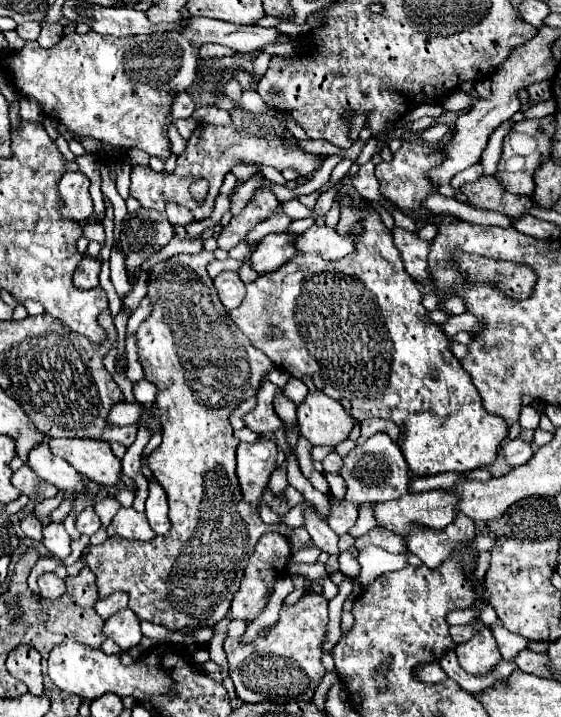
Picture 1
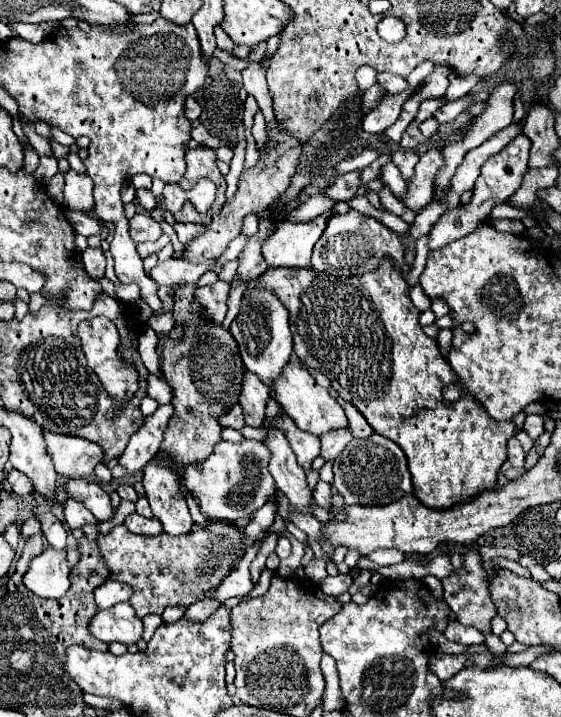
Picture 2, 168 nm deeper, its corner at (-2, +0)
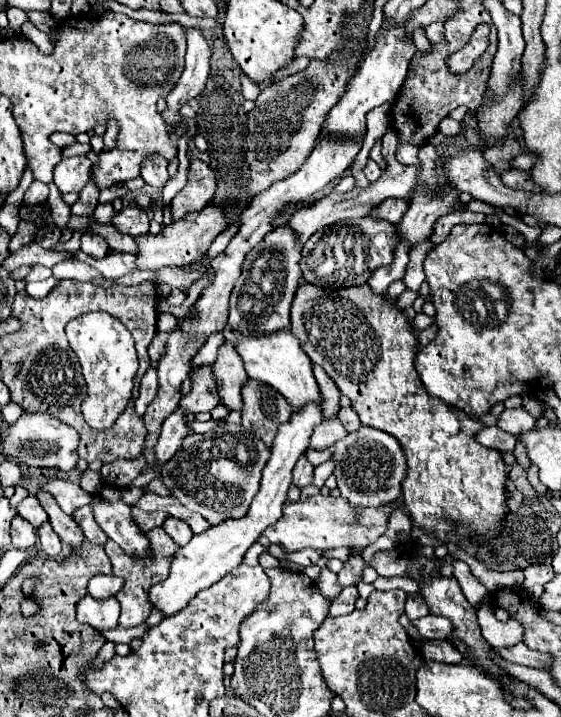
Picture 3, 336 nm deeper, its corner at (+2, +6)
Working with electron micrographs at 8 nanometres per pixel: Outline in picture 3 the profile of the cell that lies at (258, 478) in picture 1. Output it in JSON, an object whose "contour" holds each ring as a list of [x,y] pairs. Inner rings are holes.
{"contour":[[[223,424],[207,434],[189,434],[187,438],[183,438],[181,448],[167,462],[167,466],[159,470],[159,474],[163,484],[169,488],[171,498],[179,500],[185,508],[201,514],[211,526],[217,526],[223,520],[243,518],[247,514],[251,500],[259,490],[261,470],[267,464],[267,458],[269,458],[269,448],[261,438],[251,434],[251,430],[247,430],[241,424]]]}

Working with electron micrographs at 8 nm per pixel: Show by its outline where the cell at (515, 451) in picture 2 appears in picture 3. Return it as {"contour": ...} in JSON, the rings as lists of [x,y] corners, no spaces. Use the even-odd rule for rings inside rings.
{"contour":[[[485,426],[475,434],[475,440],[481,442],[487,448],[495,448],[499,452],[513,452],[515,448],[515,438],[511,434],[507,434],[505,430],[497,428],[497,426]]]}

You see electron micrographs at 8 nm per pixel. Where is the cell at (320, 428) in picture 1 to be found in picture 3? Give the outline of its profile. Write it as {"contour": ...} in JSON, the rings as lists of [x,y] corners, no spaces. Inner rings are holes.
{"contour":[[[233,330],[237,336],[237,352],[245,362],[245,372],[249,378],[261,380],[275,390],[279,390],[289,402],[293,410],[299,410],[307,402],[323,402],[323,396],[319,392],[319,386],[313,378],[313,364],[307,358],[307,354],[301,350],[299,340],[291,334],[291,330],[277,330],[275,334],[263,334],[263,336],[245,336],[239,330]]]}

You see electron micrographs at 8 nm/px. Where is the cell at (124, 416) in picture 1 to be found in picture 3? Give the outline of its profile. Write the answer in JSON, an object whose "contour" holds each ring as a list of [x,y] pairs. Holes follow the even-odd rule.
{"contour":[[[151,366],[151,368],[147,370],[147,374],[141,378],[139,396],[137,396],[135,404],[133,404],[135,414],[141,414],[141,416],[145,414],[145,408],[147,408],[147,406],[149,406],[149,402],[153,400],[155,392],[157,392],[157,370]]]}

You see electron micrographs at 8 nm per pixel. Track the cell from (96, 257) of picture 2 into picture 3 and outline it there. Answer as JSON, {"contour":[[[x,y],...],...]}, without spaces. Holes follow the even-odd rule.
{"contour":[[[85,232],[81,236],[81,250],[93,258],[105,258],[111,254],[111,248],[107,246],[105,238],[95,232]]]}

